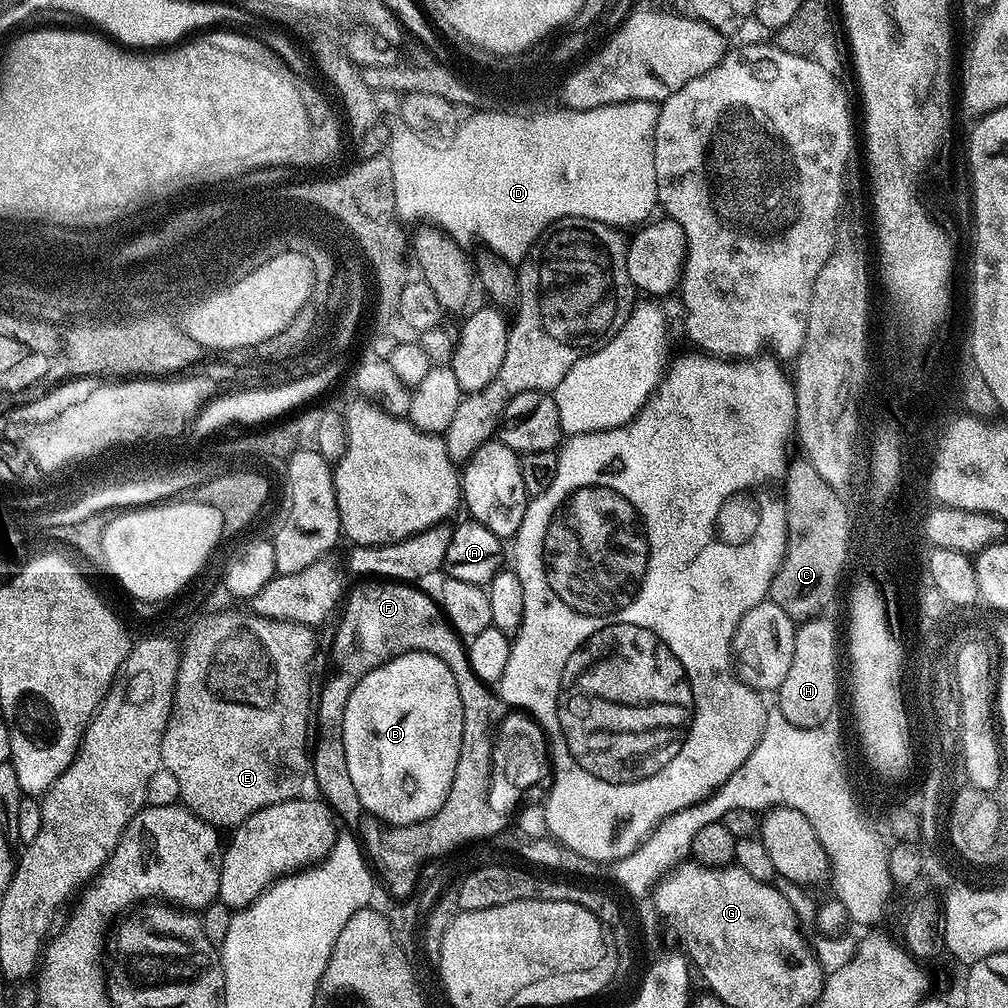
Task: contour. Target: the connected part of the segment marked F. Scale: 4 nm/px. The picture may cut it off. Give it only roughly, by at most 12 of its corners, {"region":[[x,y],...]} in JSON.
{"region":[[408,582],[351,585],[314,700],[310,776],[345,829],[346,702],[370,670],[434,654],[472,680],[465,641]]}

